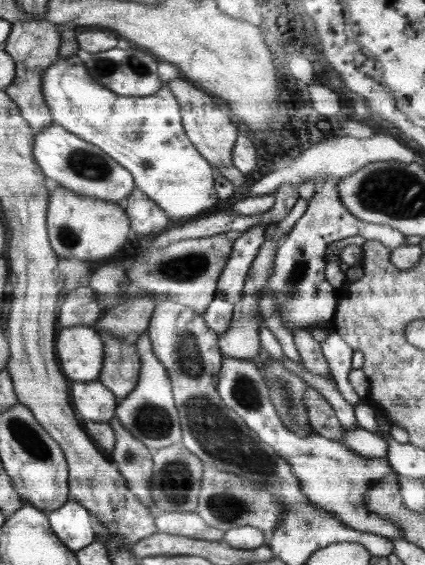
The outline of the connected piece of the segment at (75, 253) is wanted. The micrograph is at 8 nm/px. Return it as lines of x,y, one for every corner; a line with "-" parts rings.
57,186
48,198
46,226
51,247
62,258
97,261
112,257
128,240
130,220
121,204
82,196

